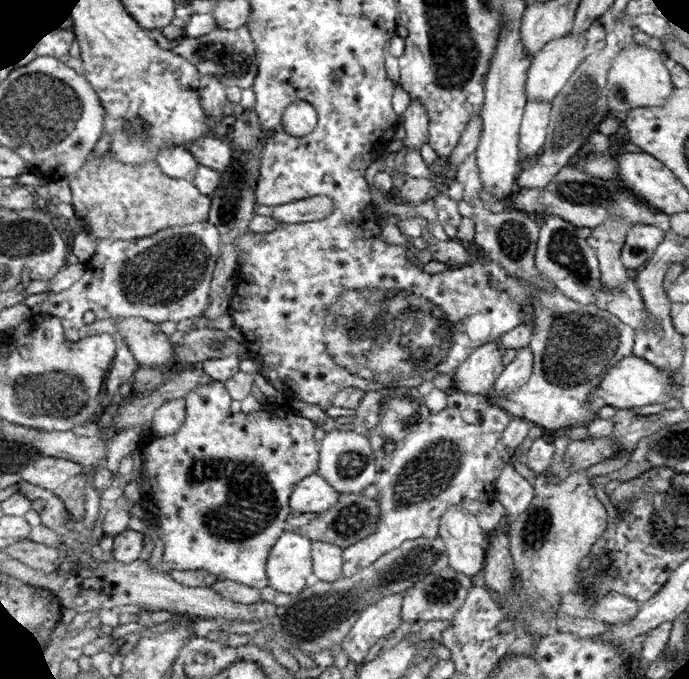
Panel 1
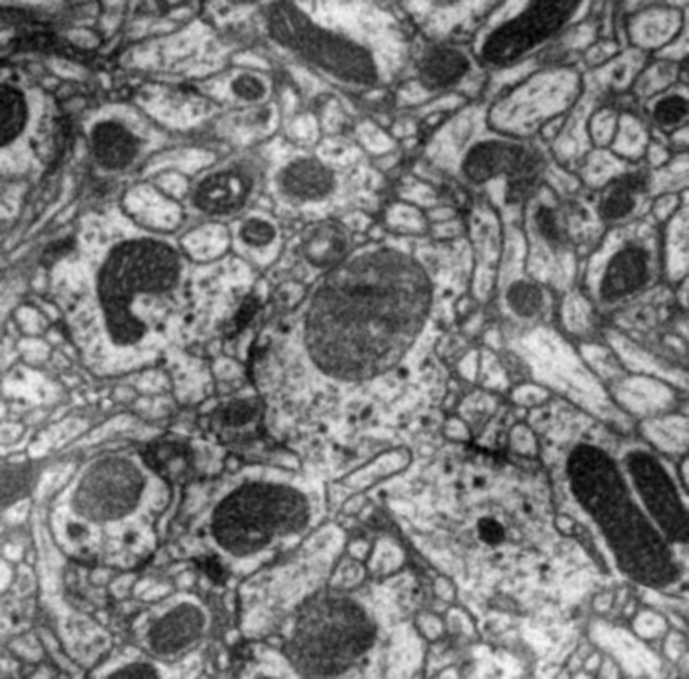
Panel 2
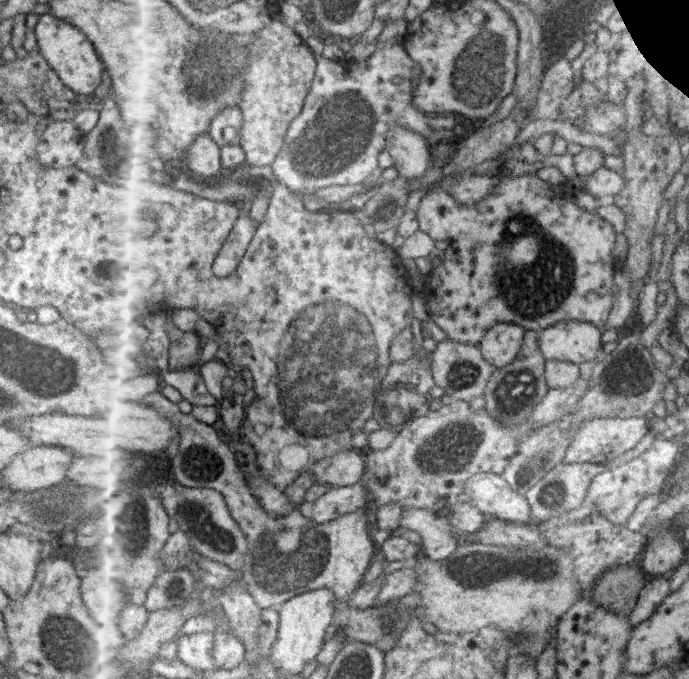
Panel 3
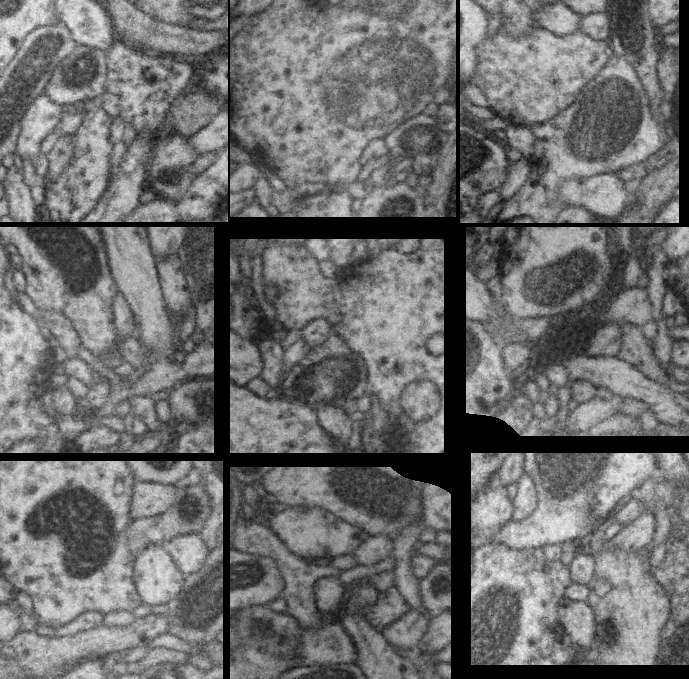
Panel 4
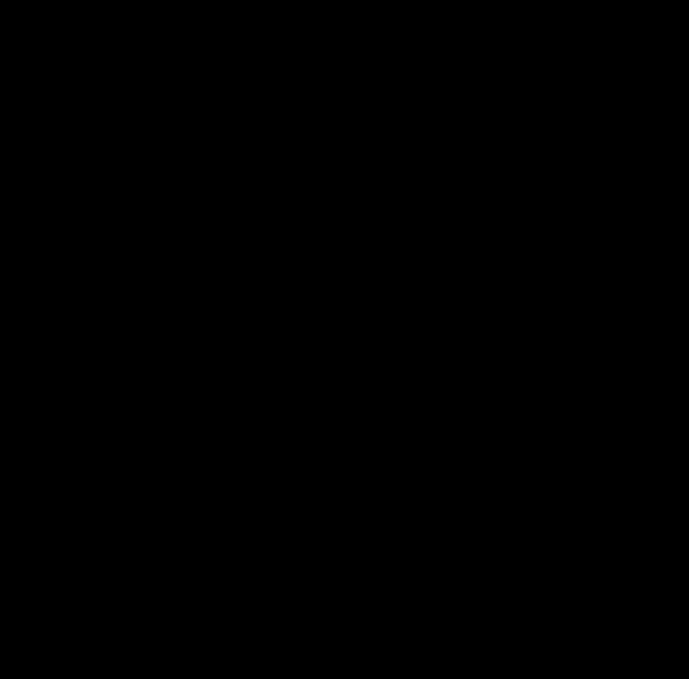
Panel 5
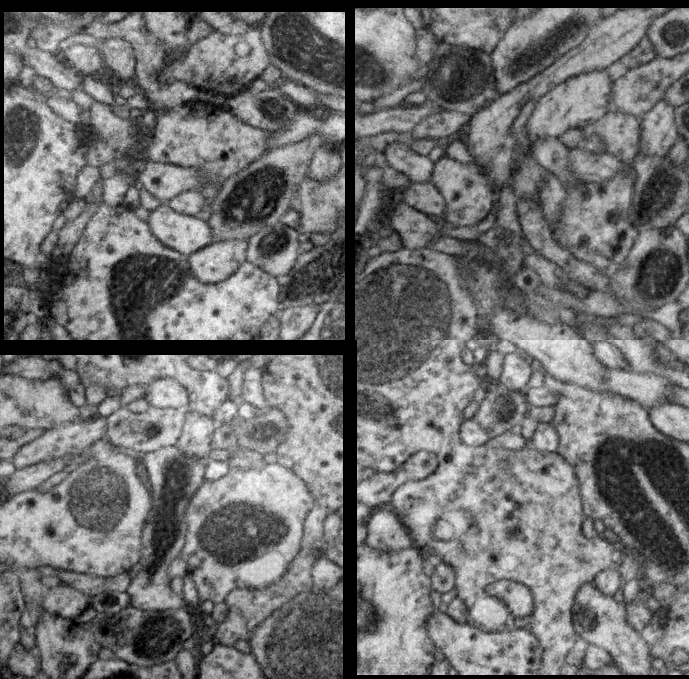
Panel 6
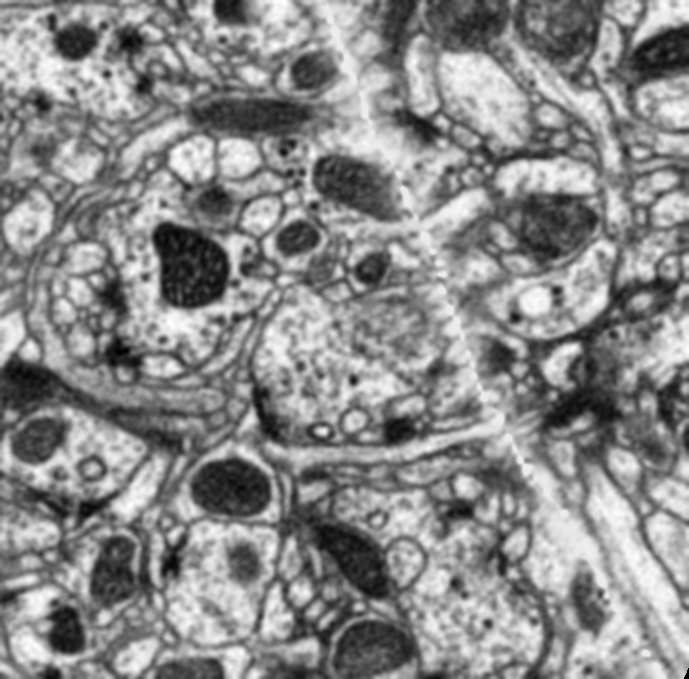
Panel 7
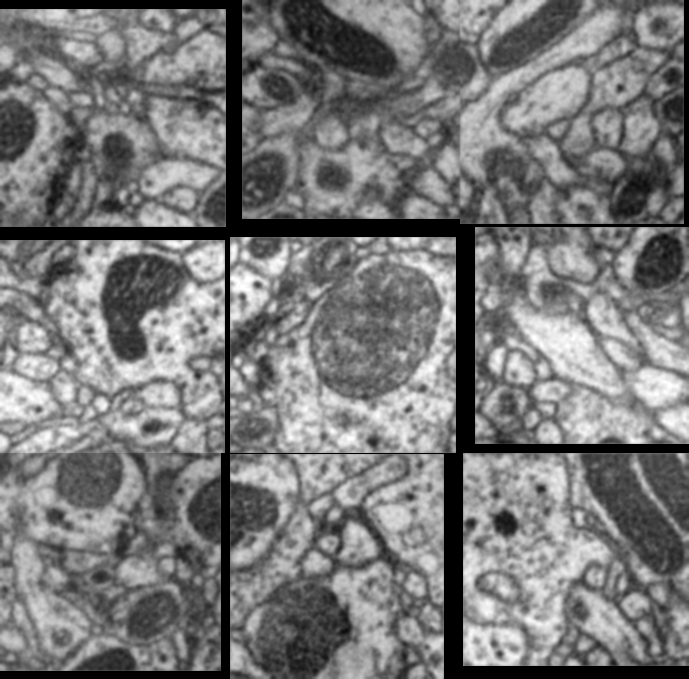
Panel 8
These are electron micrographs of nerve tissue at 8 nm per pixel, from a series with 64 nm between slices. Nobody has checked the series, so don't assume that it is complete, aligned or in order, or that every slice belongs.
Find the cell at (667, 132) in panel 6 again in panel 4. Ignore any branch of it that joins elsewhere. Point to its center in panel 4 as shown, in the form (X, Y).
(389, 604)

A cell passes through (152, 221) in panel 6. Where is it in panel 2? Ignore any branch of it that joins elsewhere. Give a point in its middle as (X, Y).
(145, 201)

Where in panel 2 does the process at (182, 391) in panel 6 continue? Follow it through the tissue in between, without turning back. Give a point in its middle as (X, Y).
(156, 381)

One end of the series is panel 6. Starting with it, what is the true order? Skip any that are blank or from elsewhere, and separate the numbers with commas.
6, 8, 2, 3, 1, 4, 7

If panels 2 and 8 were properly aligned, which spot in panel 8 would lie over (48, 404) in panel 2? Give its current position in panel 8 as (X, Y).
(31, 412)

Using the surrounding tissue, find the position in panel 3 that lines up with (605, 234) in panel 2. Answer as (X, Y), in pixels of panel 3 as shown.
(168, 561)

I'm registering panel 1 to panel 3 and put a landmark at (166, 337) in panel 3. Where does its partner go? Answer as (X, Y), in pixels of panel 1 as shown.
(401, 171)

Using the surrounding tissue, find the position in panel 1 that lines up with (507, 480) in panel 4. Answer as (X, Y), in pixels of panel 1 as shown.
(512, 342)

